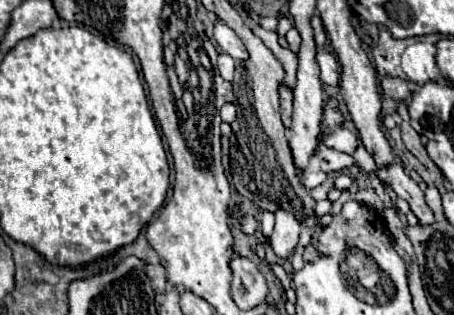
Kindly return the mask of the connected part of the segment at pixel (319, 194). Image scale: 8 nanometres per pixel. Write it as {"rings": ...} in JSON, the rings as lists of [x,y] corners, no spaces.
{"rings":[[[333,171],[327,174],[325,181],[318,187],[311,190],[311,197],[315,201],[327,199],[328,193],[333,188],[335,180],[340,176],[338,171]]]}

